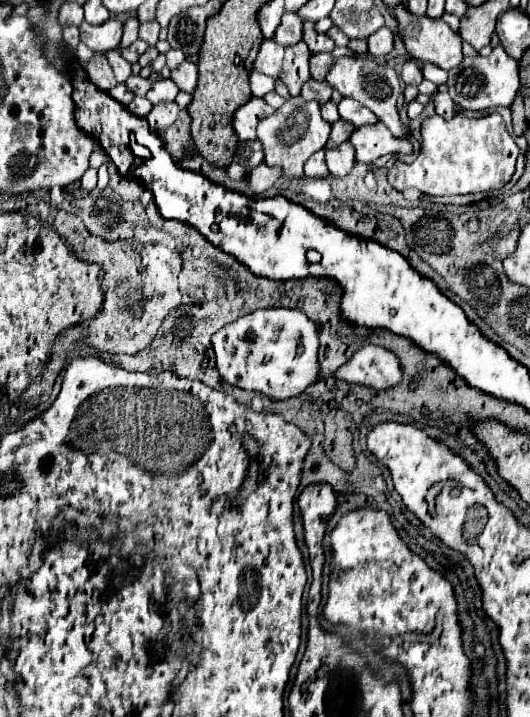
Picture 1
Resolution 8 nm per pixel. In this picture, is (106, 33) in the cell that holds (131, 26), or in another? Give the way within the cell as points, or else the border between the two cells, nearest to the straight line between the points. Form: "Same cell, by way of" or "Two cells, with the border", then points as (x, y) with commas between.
Two cells, with the border (118, 48), (120, 44), (120, 39), (122, 38), (124, 23)

